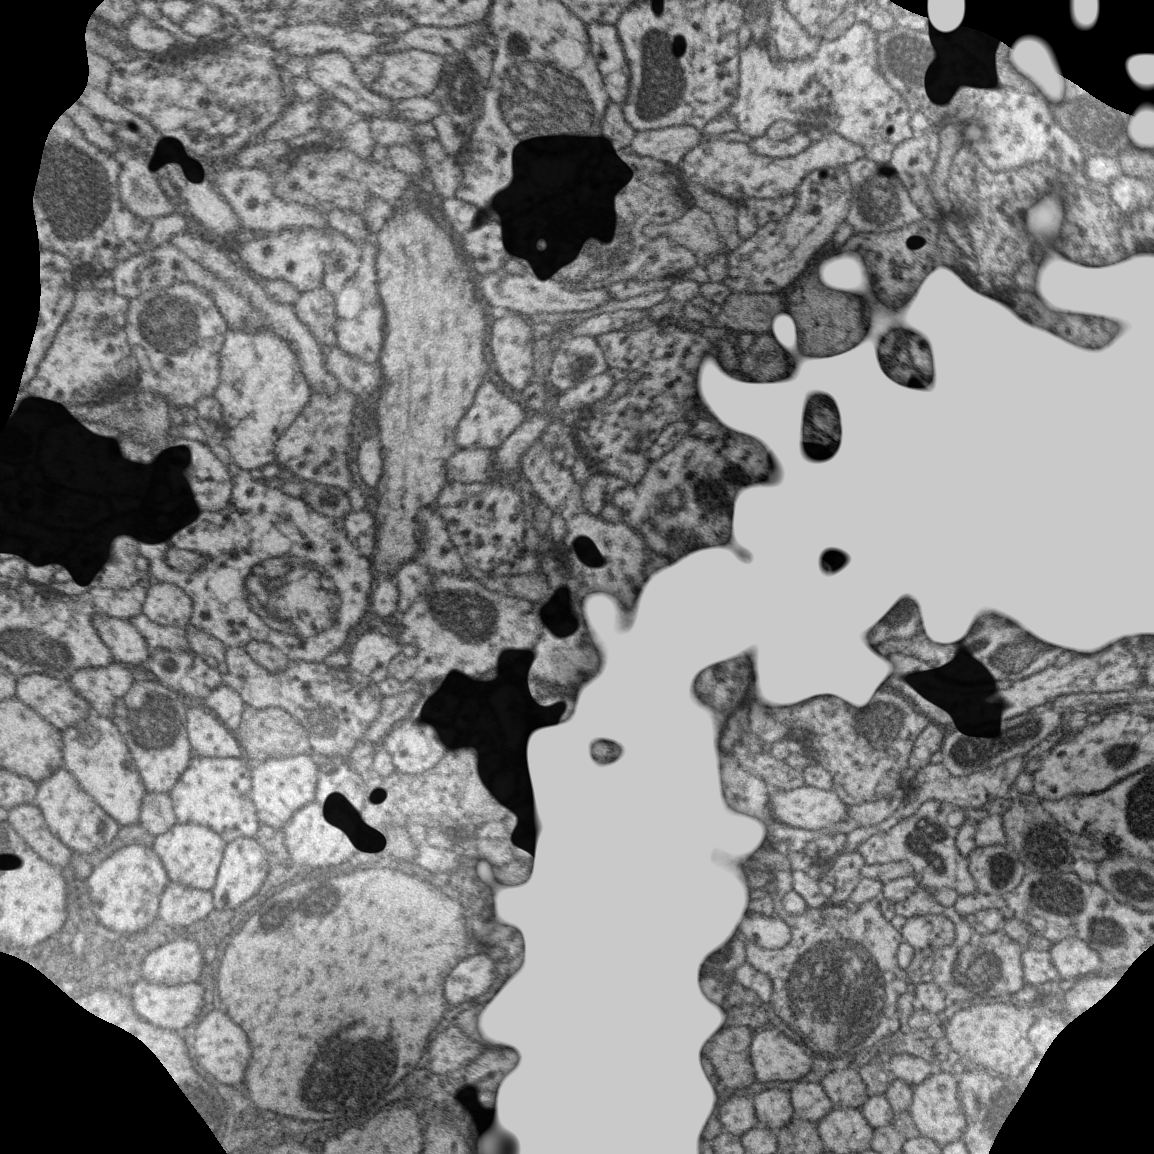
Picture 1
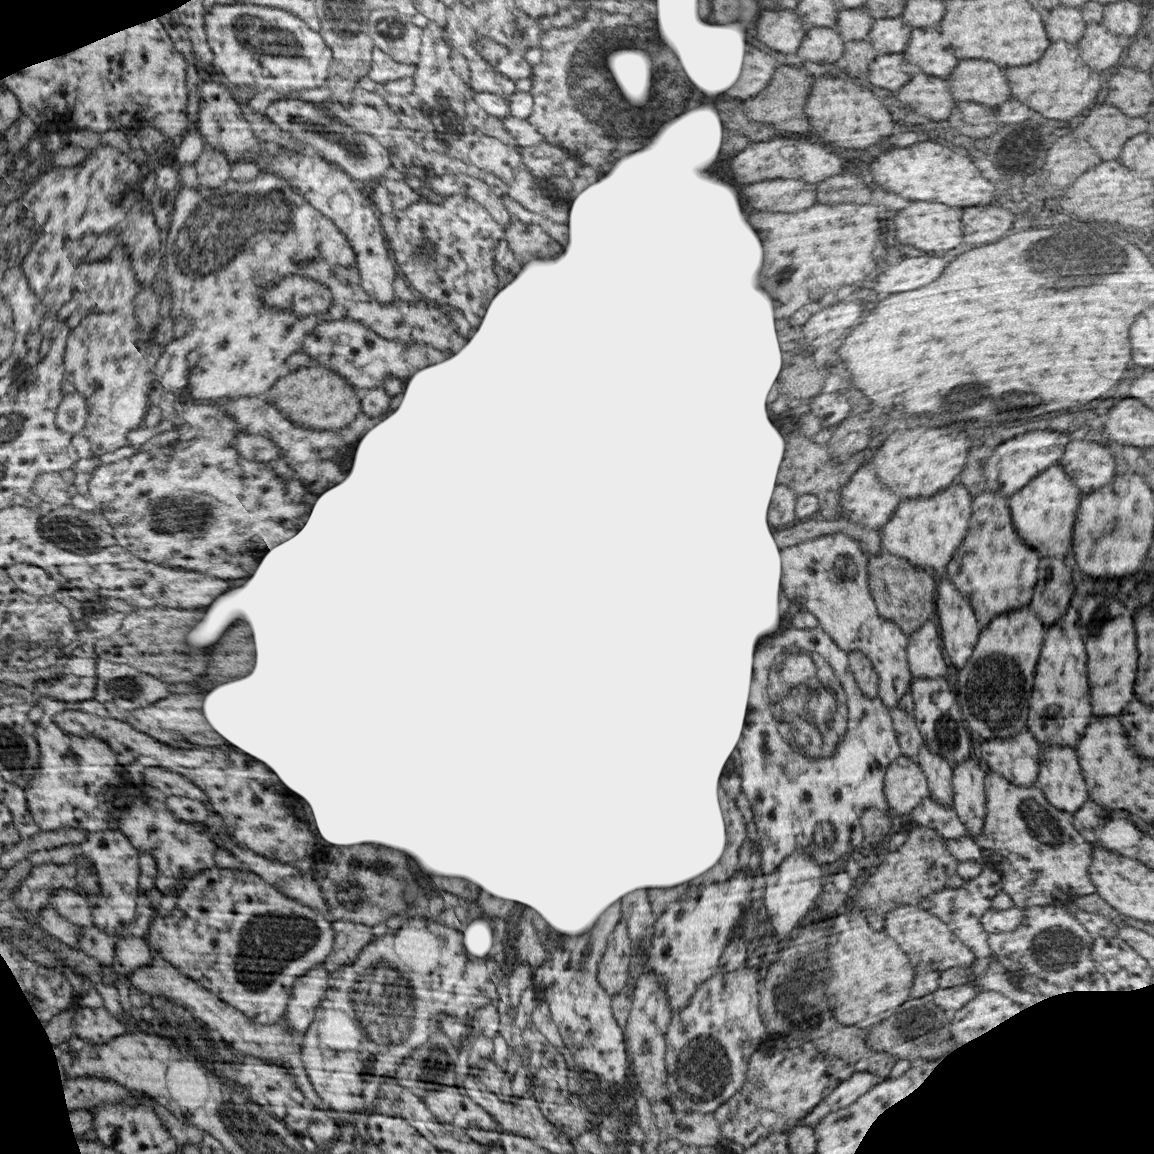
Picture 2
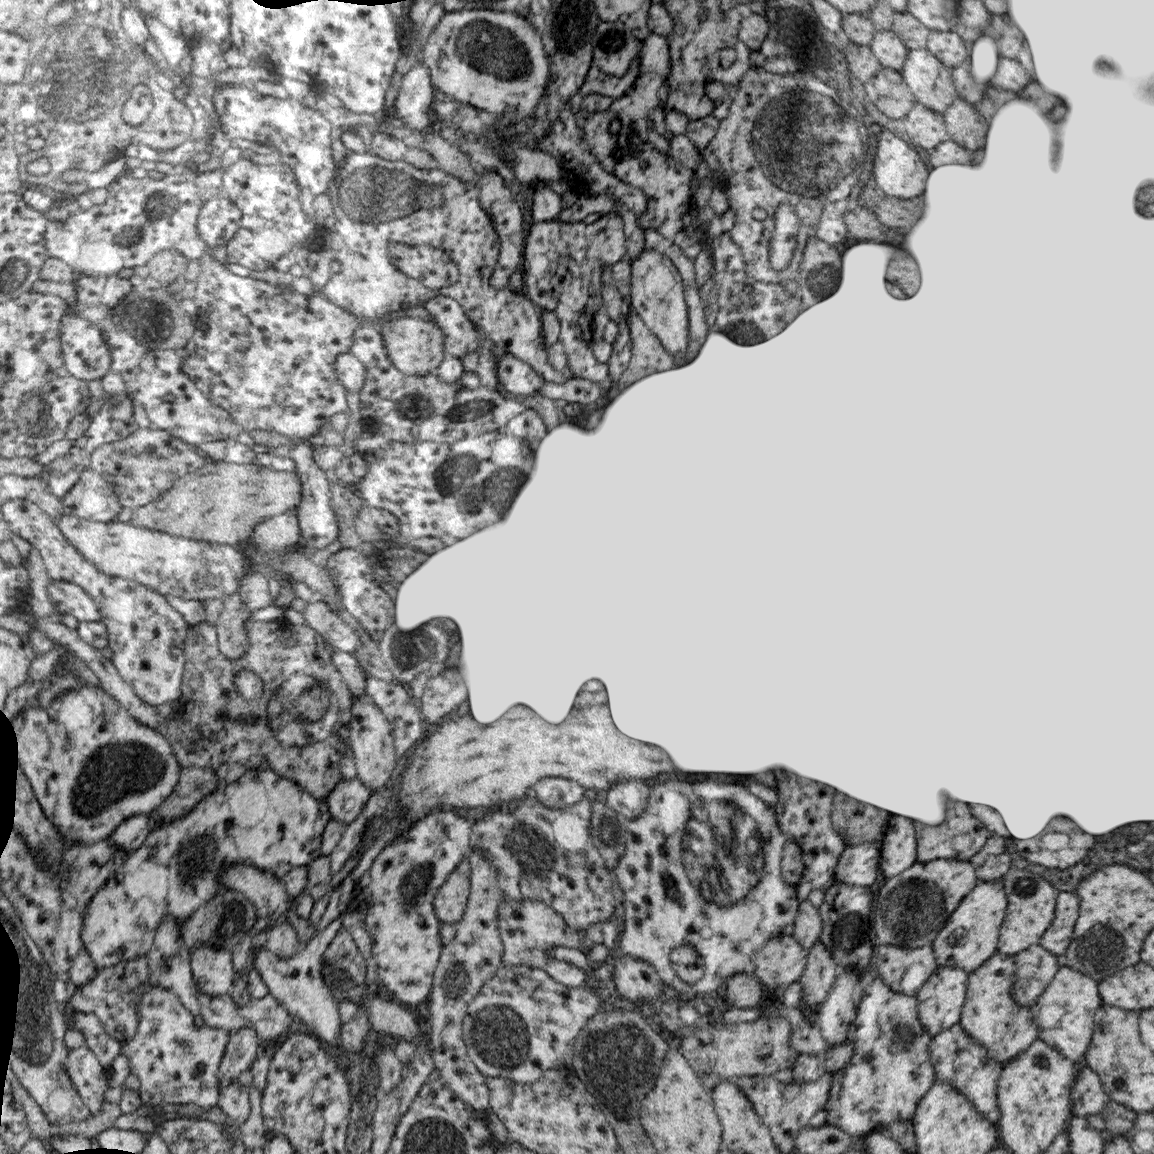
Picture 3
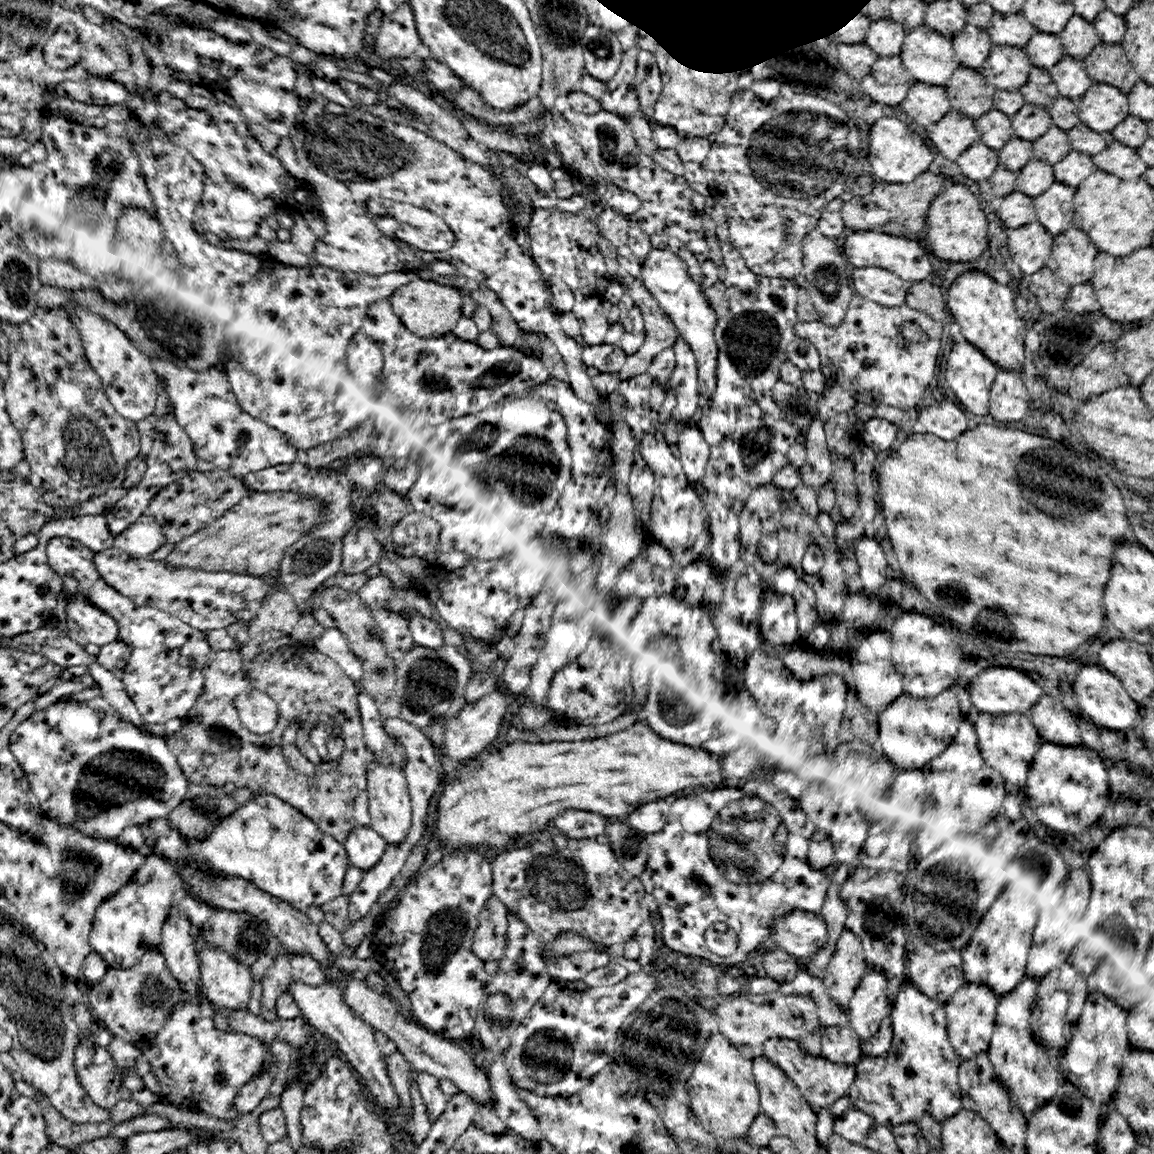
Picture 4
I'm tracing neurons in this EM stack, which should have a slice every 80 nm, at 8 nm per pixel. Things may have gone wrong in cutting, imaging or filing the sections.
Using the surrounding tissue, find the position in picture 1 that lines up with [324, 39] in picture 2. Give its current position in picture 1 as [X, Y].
[1047, 809]

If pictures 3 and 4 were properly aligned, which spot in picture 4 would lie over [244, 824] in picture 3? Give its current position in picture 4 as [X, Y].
[253, 850]

